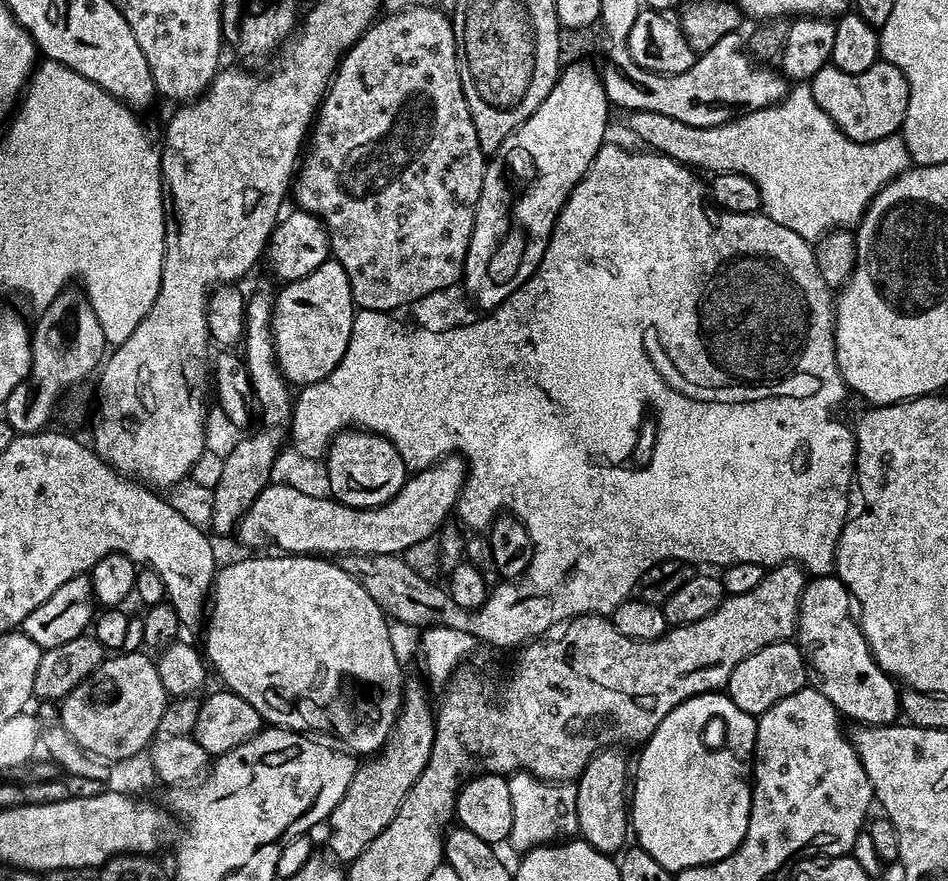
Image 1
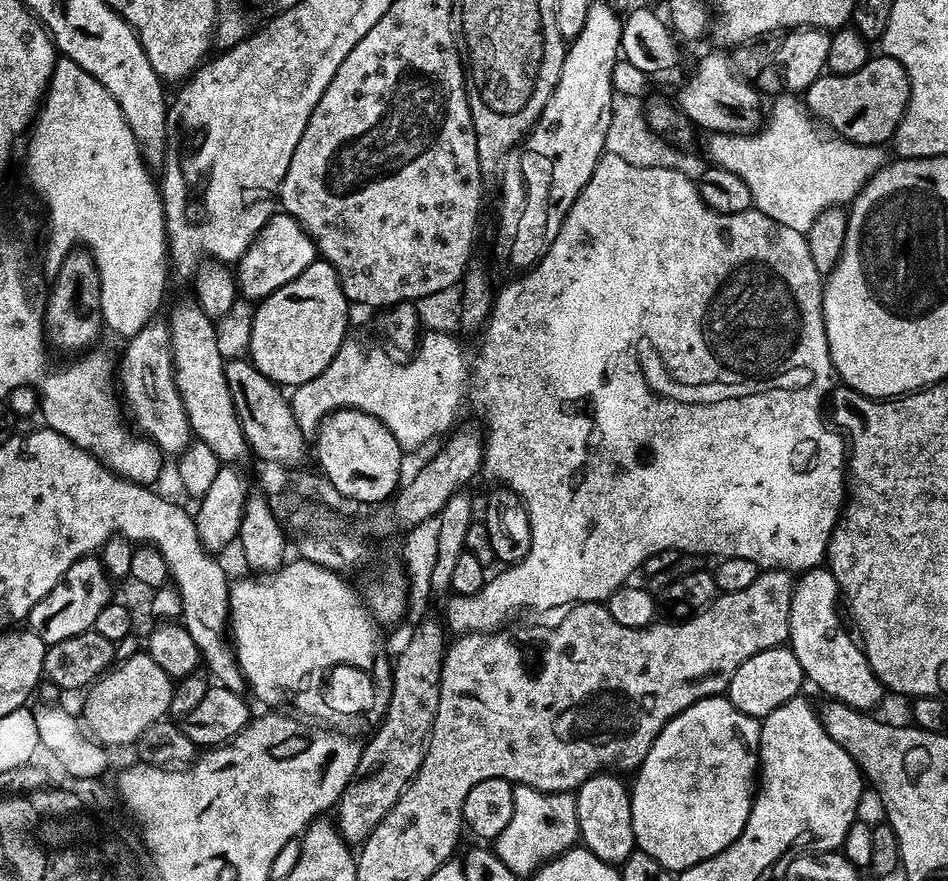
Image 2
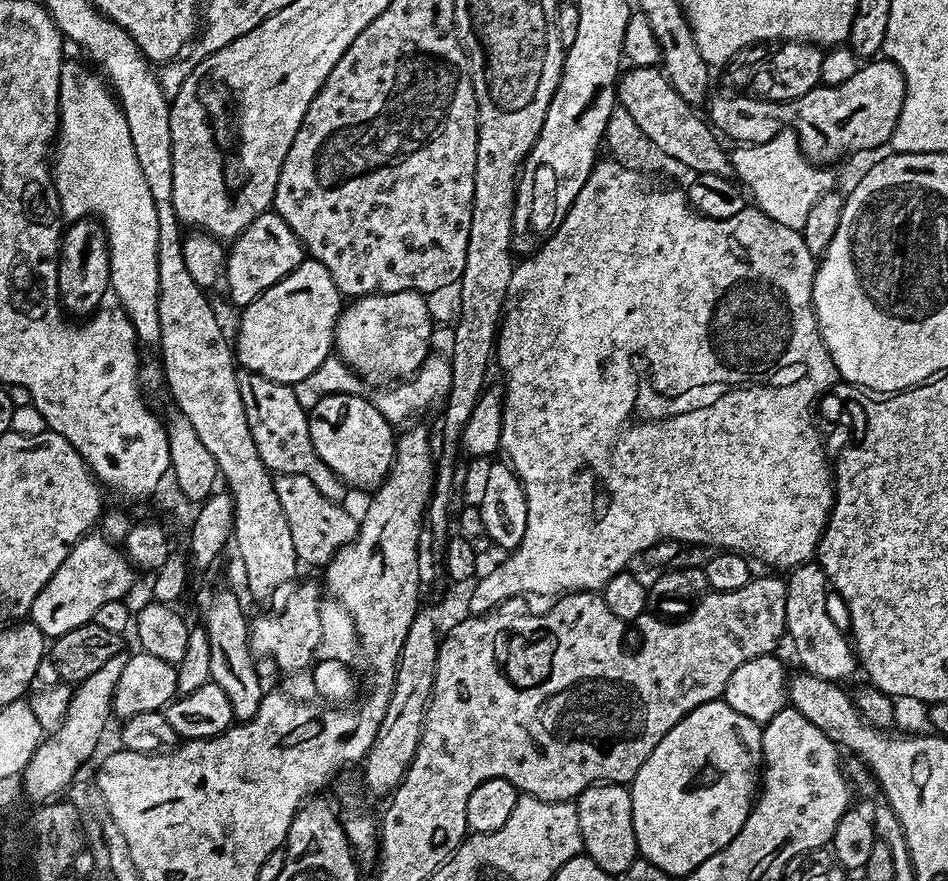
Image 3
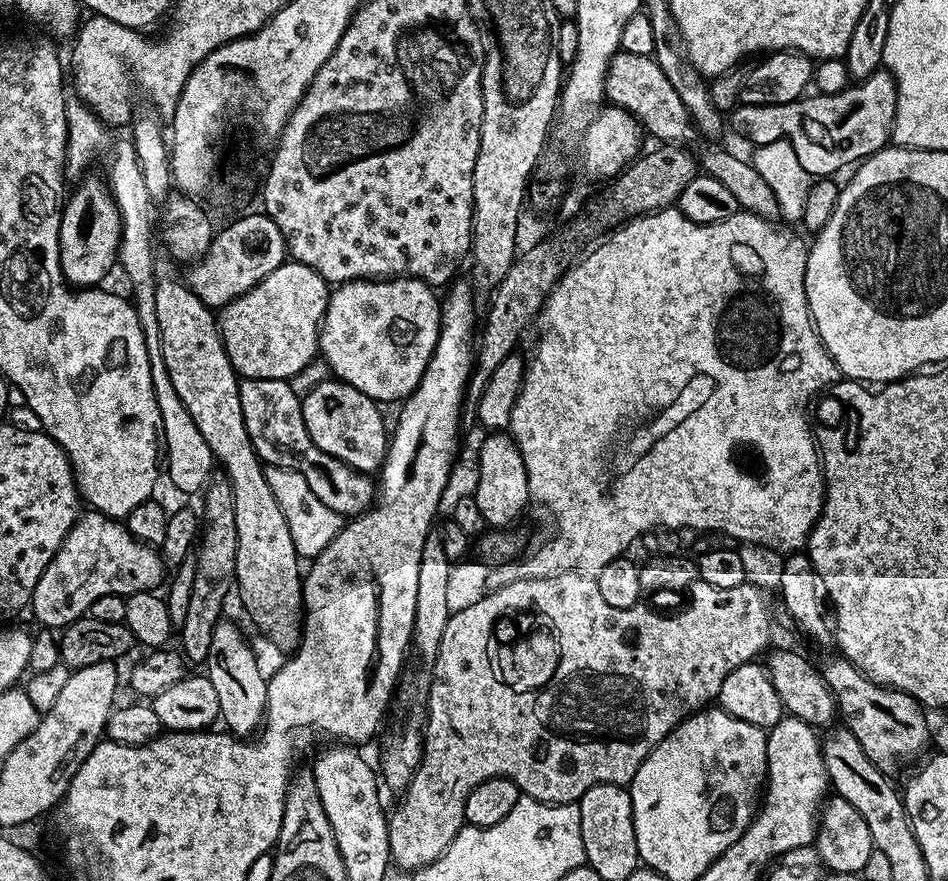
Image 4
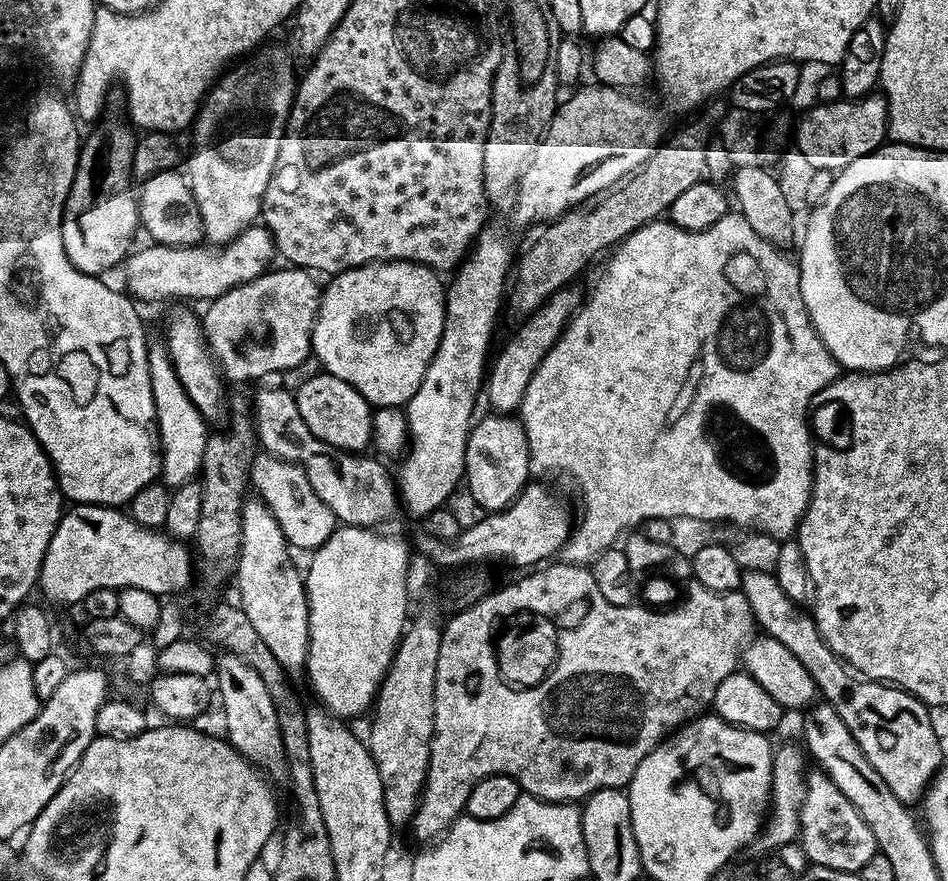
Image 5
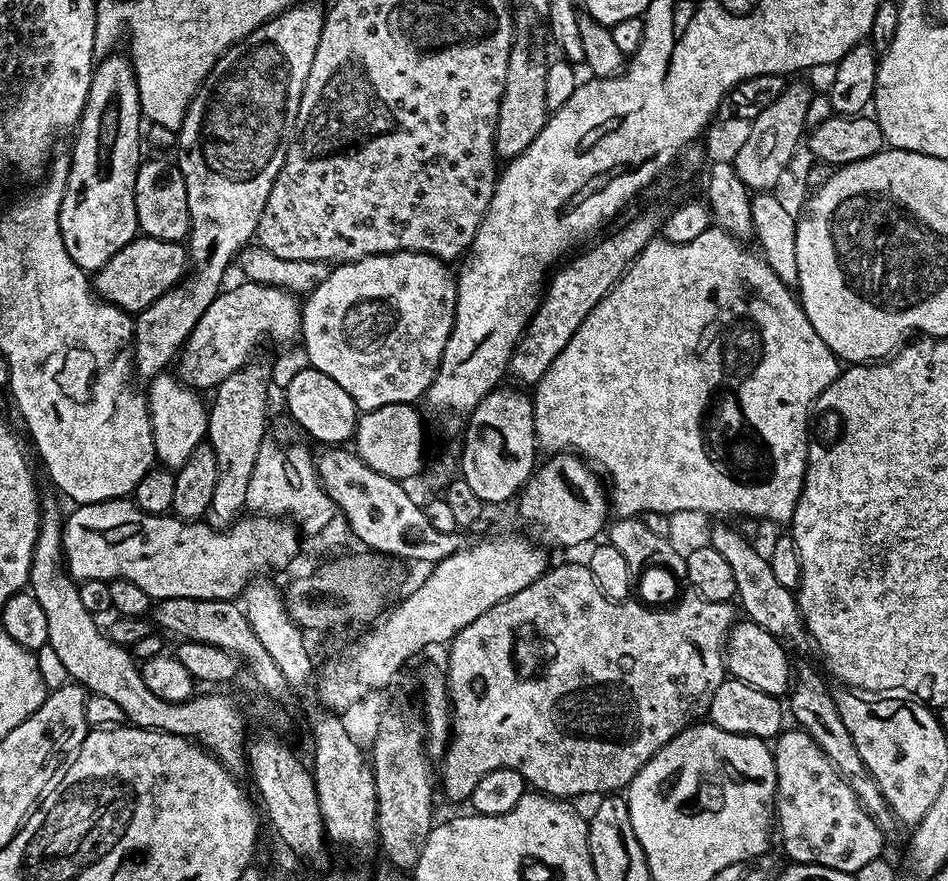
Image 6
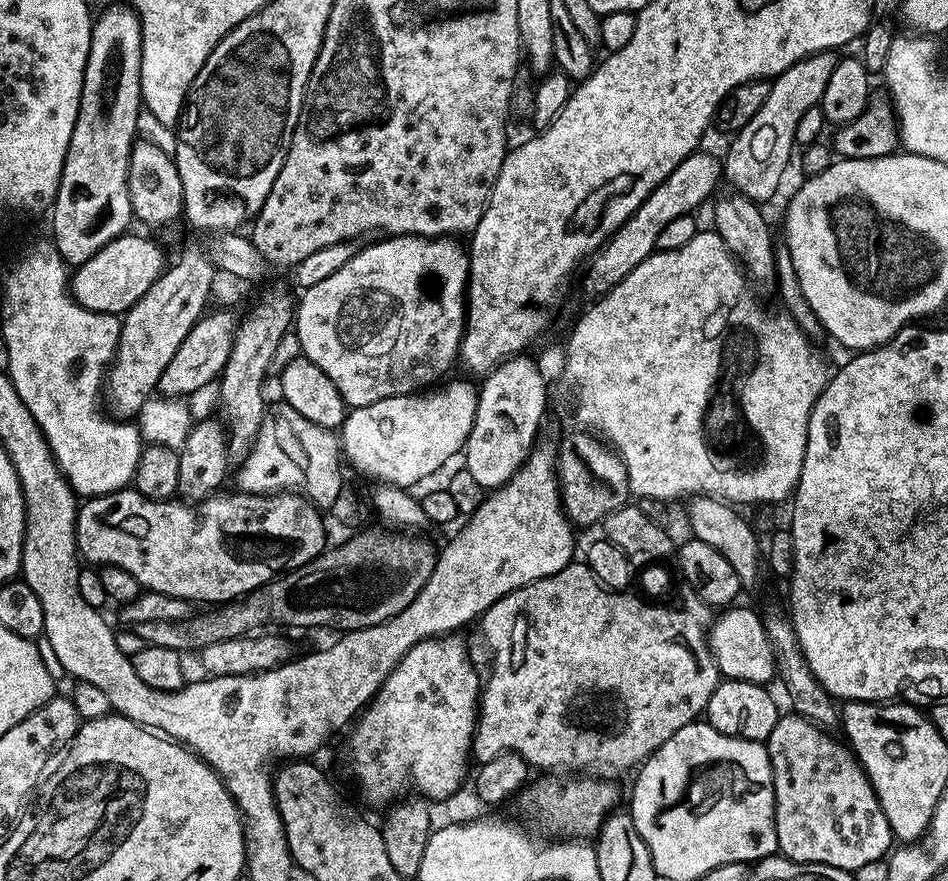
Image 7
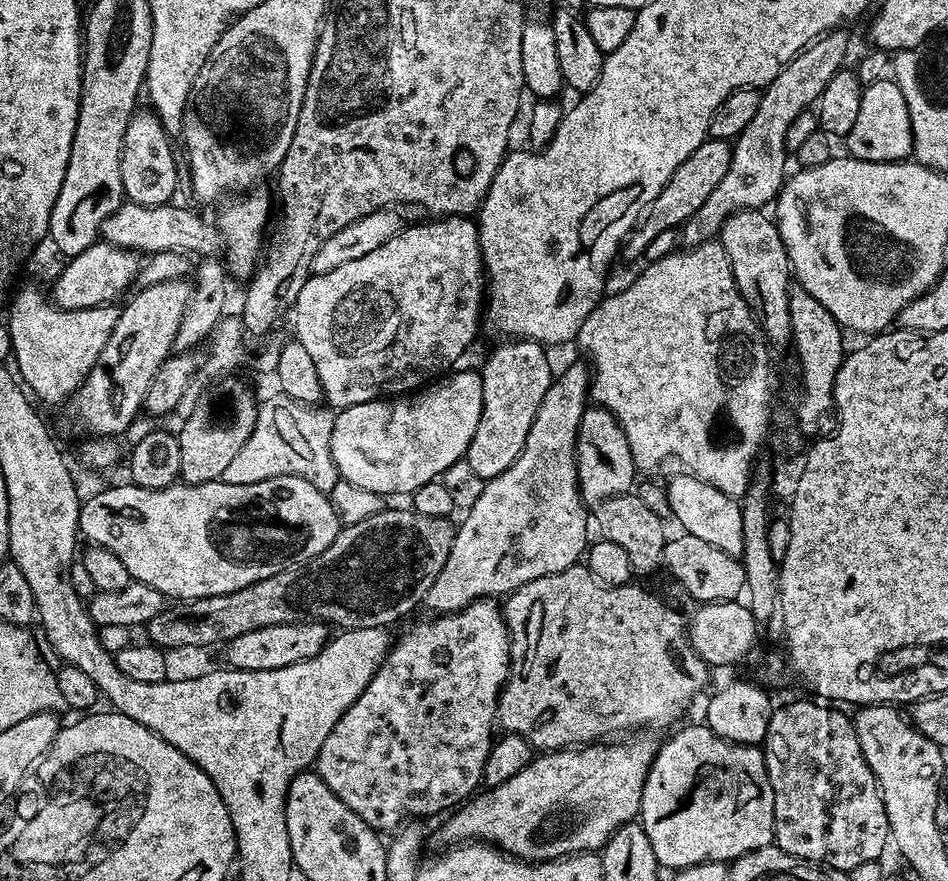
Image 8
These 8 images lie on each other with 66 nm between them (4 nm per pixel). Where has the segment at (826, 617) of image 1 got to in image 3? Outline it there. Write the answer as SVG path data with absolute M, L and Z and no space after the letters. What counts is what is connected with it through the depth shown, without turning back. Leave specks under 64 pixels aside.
M819 563L799 564L787 573L786 583L786 636L796 647L799 667L823 680L845 682L850 679L858 672L858 661L845 629L840 629L828 613L830 585Z

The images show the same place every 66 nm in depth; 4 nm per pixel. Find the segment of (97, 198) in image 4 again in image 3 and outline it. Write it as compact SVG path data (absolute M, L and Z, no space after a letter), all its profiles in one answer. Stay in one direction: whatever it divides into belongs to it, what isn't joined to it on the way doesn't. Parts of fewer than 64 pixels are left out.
M99 219L73 220L63 229L56 269L60 303L65 313L76 318L87 318L103 305L100 303L104 295L110 292L112 271L108 257L108 238Z

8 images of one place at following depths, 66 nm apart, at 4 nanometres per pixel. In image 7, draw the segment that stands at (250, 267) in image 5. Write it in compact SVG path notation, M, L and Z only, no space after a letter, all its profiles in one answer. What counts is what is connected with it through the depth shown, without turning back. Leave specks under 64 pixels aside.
M125 234L106 242L98 254L82 262L71 273L70 294L86 310L123 314L154 286L156 279L164 273L164 252L152 240L144 236Z

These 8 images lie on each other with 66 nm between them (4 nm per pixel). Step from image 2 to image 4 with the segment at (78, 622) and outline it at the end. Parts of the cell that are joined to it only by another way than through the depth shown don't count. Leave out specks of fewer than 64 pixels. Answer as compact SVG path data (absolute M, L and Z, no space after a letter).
M95 510L85 511L83 514L76 517L74 526L66 534L66 538L62 542L62 546L54 554L54 558L50 562L50 566L46 566L46 570L42 570L42 578L38 578L38 586L34 586L34 594L30 601L30 612L36 615L36 620L48 630L63 630L68 627L68 625L74 623L74 621L79 620L81 616L88 614L94 602L98 598L105 597L107 595L120 595L122 597L129 597L134 595L136 592L150 592L159 589L159 584L163 582L164 575L166 575L166 569L164 567L164 562L161 553L157 551L155 547L146 545L141 542L138 538L134 538L129 534L127 527L121 521L109 520L107 516L102 515L101 512Z

